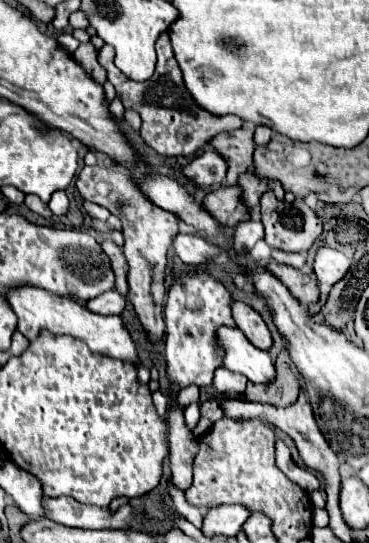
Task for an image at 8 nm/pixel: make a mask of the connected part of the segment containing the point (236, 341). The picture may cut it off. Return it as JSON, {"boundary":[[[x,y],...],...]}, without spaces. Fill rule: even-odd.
{"boundary":[[[233,326],[217,328],[215,348],[223,354],[223,366],[247,376],[251,382],[269,382],[275,378],[275,366],[265,350],[255,348],[241,330]]]}

